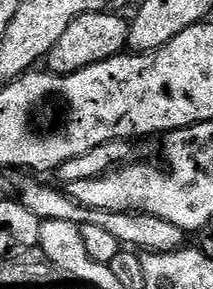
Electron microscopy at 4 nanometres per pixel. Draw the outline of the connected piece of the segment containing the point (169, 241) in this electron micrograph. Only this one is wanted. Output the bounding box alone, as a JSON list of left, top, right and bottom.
[16,174,187,253]

